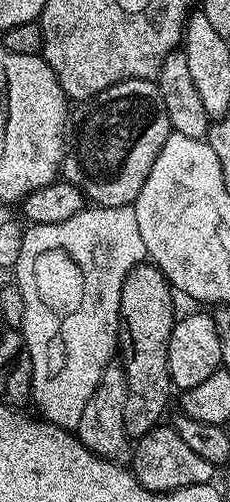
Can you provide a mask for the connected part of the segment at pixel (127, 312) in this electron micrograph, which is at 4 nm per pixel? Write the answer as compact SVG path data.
M145 261L132 268L122 285L120 298L120 330L118 332L118 362L124 369L128 400L124 410L126 433L133 440L150 433L161 422L168 394L174 391L168 368L170 333L176 324L178 310L172 304L174 288L159 269Z

